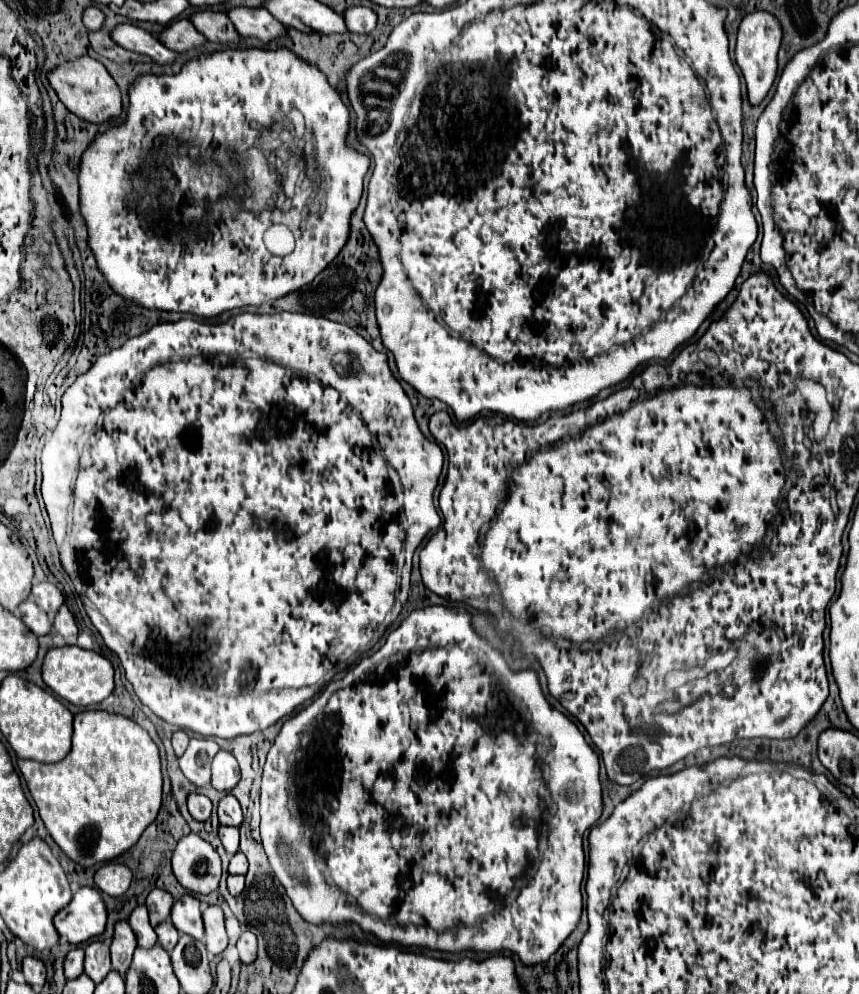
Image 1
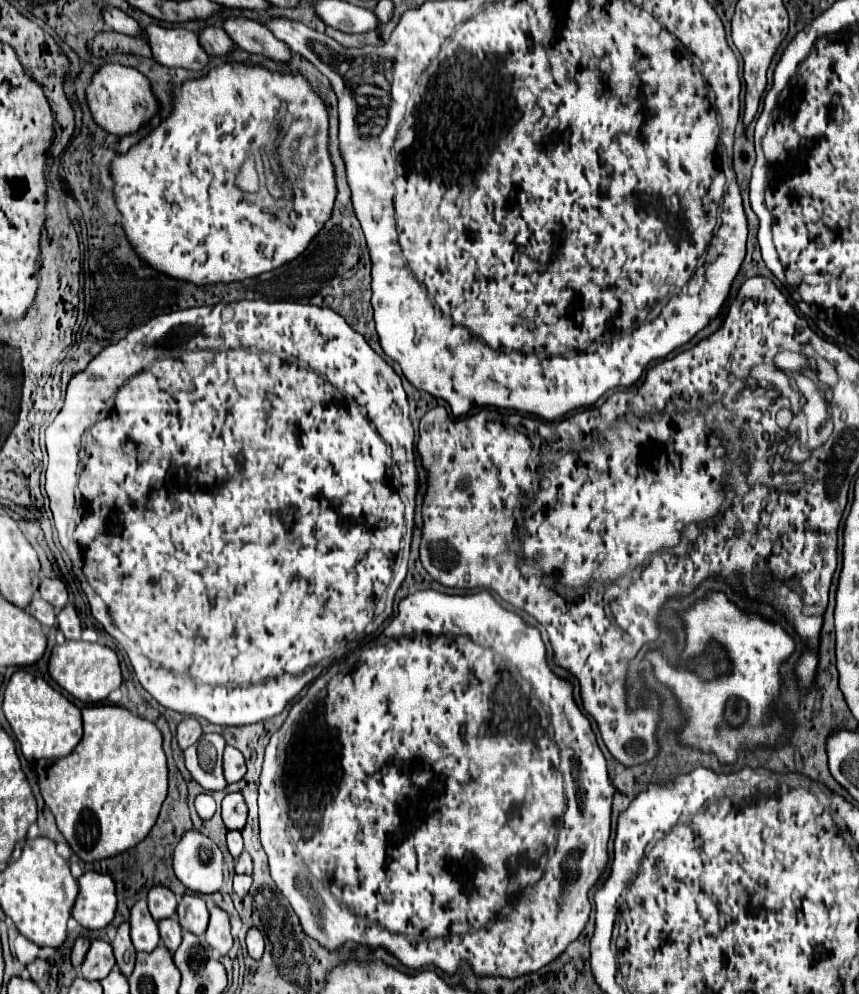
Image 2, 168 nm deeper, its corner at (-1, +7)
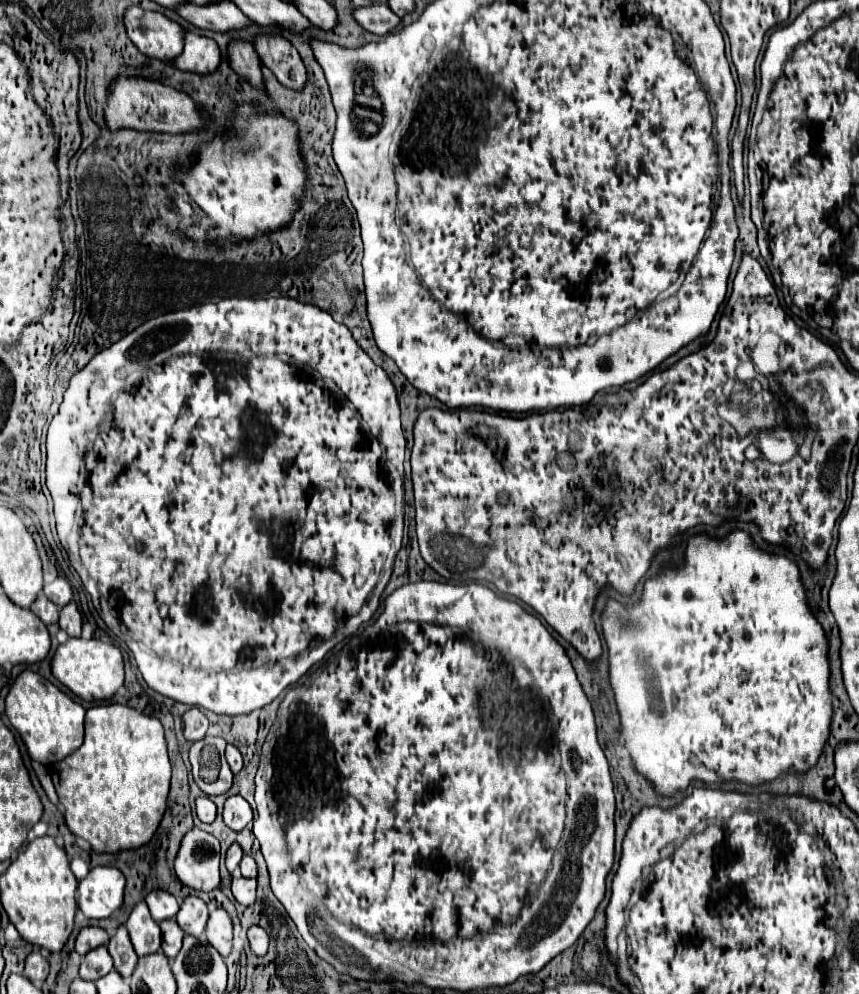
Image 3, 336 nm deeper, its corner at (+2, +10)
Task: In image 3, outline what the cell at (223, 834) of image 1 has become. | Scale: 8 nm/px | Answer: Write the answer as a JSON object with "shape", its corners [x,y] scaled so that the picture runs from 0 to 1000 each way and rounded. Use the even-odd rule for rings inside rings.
{"shape":[[[270,848],[263,856],[263,872],[268,878],[272,878],[277,874],[279,864],[282,864],[282,852],[277,848]]]}

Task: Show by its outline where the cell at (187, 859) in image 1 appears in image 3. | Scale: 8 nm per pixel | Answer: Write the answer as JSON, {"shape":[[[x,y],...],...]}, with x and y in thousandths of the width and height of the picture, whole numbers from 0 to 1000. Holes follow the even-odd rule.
{"shape":[[[235,834],[214,840],[203,866],[207,884],[228,896],[247,896],[256,892],[256,848]]]}

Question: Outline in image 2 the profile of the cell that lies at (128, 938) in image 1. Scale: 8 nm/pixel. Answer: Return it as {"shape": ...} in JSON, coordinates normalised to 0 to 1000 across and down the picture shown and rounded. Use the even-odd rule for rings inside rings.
{"shape":[[[143,928],[139,934],[136,934],[136,942],[132,944],[129,948],[132,952],[132,958],[134,958],[134,966],[136,966],[136,972],[139,976],[146,980],[146,982],[153,982],[155,978],[155,972],[157,972],[157,954],[153,950],[153,944],[150,944],[150,930]]]}

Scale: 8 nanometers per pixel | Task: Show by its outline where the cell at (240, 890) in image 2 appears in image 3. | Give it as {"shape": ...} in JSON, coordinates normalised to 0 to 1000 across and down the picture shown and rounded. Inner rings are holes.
{"shape":[[[279,878],[270,880],[270,898],[279,910],[291,910],[298,904],[298,884],[282,882]]]}

